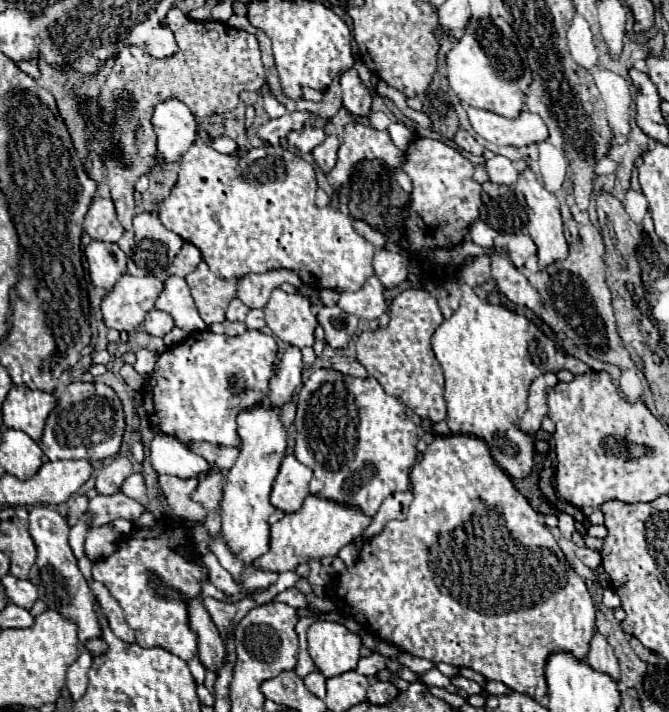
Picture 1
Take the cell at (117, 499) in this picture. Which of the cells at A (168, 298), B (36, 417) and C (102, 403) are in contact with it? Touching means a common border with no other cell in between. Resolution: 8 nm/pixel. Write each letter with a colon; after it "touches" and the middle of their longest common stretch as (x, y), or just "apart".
A: apart
B: apart
C: apart

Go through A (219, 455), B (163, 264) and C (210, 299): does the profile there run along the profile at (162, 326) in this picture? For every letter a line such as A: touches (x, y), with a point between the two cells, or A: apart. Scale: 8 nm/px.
A: apart
B: apart
C: apart

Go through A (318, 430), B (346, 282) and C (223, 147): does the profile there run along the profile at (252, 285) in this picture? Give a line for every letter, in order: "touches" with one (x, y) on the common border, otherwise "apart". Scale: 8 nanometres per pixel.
A: apart
B: touches (276, 269)
C: apart

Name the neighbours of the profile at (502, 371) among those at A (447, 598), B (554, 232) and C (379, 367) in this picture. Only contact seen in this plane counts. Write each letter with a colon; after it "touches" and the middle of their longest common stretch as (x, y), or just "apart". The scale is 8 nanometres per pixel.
A: touches (488, 449)
B: apart
C: touches (440, 367)

